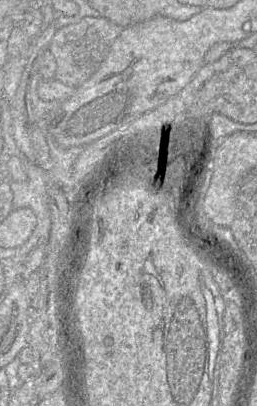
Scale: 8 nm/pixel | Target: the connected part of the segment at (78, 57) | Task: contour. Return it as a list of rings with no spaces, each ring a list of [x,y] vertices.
[[[85,16],[77,23],[56,30],[48,45],[56,60],[54,79],[67,86],[80,86],[94,74],[123,29],[124,27],[104,17]]]

